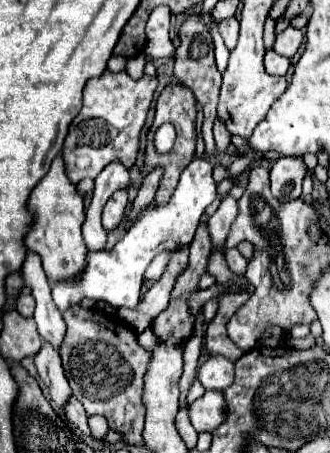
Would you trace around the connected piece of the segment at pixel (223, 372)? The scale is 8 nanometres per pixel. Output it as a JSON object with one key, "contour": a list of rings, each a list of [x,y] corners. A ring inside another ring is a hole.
{"contour":[[[213,356],[199,368],[197,378],[205,386],[205,390],[225,390],[229,388],[229,384],[233,384],[233,376],[235,376],[233,362],[223,356]]]}

